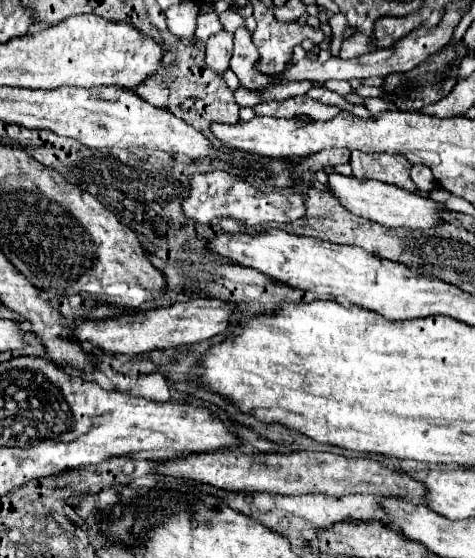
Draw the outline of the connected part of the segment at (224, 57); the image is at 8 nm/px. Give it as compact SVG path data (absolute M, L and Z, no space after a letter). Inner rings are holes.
M222 30L206 40L206 64L222 76L222 72L230 66L230 54L232 54L232 34Z

